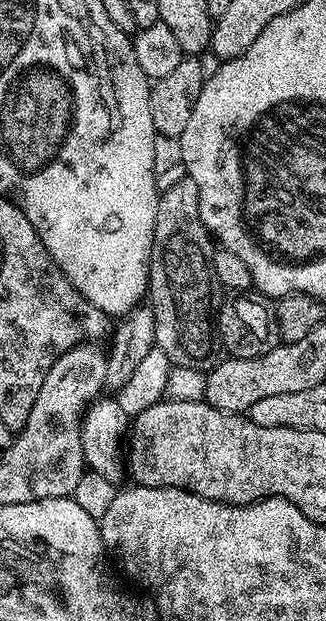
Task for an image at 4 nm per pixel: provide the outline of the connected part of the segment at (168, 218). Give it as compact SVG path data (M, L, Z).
M182 175L177 177L169 186L160 190L157 199L157 214L155 215L155 223L153 224L153 238L151 239L151 247L149 248L149 288L147 290L147 305L152 309L154 315L154 339L156 341L156 348L161 349L162 352L169 357L170 362L174 366L187 365L190 367L200 366L201 360L205 357L205 352L209 349L209 340L214 340L215 325L211 320L211 309L209 313L209 281L211 285L211 234L205 227L203 220L203 211L197 202L197 188L193 182L192 177Z

